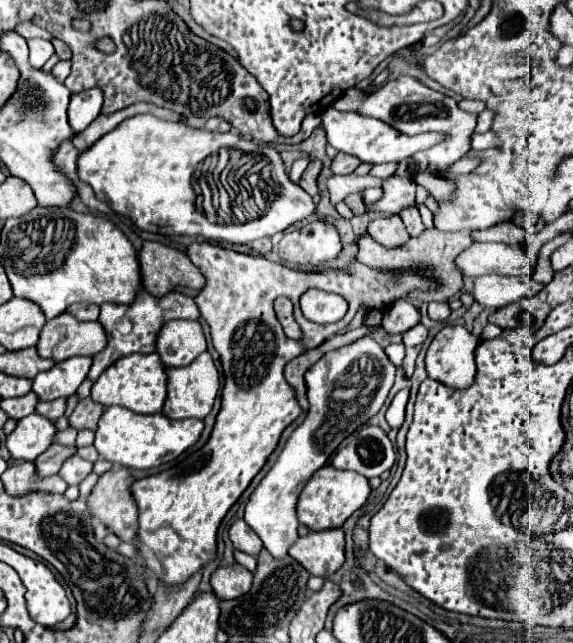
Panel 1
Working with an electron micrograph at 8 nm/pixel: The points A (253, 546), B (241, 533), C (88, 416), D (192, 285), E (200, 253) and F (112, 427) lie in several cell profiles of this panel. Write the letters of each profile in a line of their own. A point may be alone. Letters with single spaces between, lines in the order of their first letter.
A B
C
D
E
F

